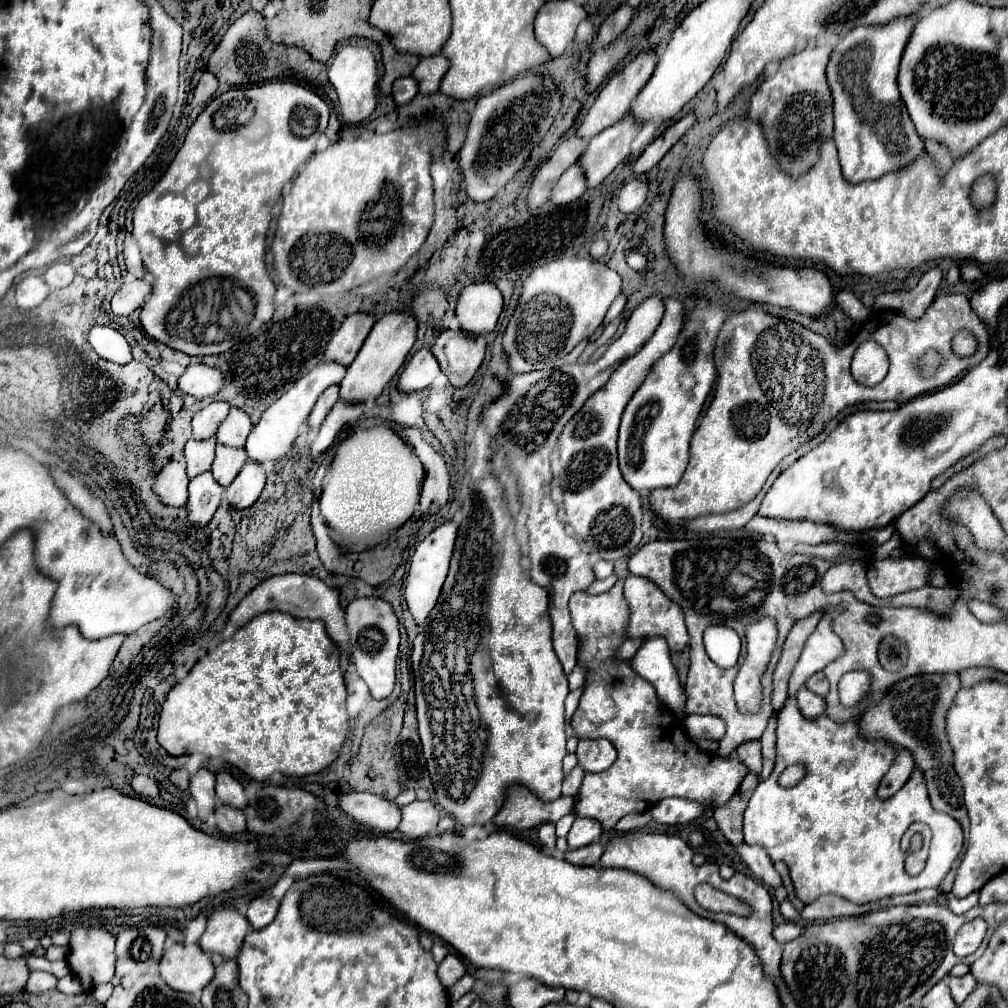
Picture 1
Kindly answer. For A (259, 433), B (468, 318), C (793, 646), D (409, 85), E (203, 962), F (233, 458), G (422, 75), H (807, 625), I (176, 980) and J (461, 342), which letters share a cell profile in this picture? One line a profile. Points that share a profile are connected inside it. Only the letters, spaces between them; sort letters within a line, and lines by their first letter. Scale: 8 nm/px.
A
B
C H
D
E I
F
G
J

